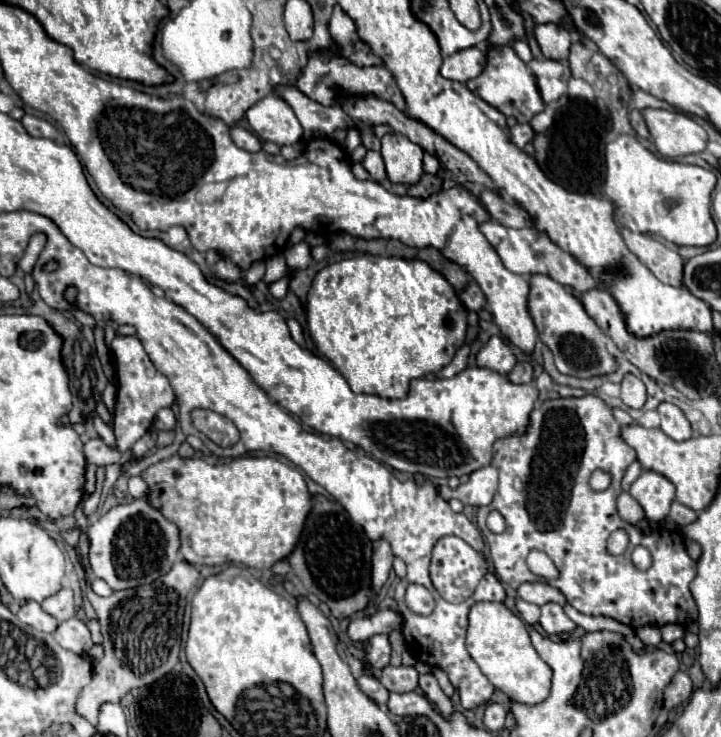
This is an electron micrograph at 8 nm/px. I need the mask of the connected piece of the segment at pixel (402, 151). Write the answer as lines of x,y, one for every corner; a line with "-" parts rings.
386,134
380,150
390,182
414,184
420,180
424,150
402,134

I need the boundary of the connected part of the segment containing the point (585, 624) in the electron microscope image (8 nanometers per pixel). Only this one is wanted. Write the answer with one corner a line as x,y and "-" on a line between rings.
570,604
564,606
564,612
568,614
570,620
574,620
586,632
610,630
610,632
618,632
622,636
632,636
632,628
626,626
626,624
622,624
622,622
618,622
618,620
612,620
612,618
606,618
606,616
586,616
586,614
574,610

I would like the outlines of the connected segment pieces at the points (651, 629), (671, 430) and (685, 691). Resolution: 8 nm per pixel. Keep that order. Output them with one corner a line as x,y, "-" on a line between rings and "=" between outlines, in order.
642,626
636,630
636,636
646,644
646,646
658,646
662,642
660,630
656,626
=
662,402
658,406
658,414
662,418
662,426
660,426
662,432
668,434
672,440
684,442
684,440
692,438
692,426
690,426
688,418
684,416
684,412
678,406
=
676,672
674,678
670,680
670,684
664,690
664,708
666,710
674,710
680,704
688,702
690,694
692,694
692,680
686,672

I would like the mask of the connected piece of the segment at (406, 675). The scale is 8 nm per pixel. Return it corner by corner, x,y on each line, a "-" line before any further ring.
386,666
380,682
390,692
412,692
418,686
418,672
412,666

